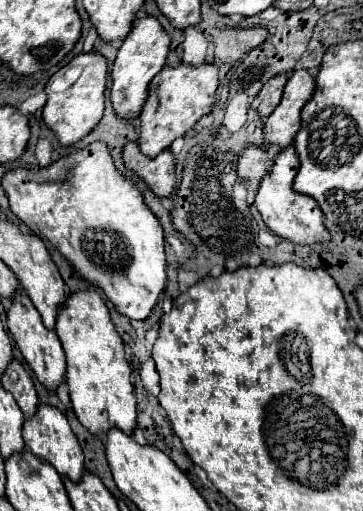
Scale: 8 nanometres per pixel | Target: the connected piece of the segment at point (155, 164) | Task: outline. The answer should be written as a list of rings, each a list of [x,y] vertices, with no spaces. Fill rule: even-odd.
[[[128,141],[122,151],[126,169],[136,171],[158,197],[168,197],[176,187],[174,155],[170,149],[162,149],[154,159],[142,155],[140,147]]]

